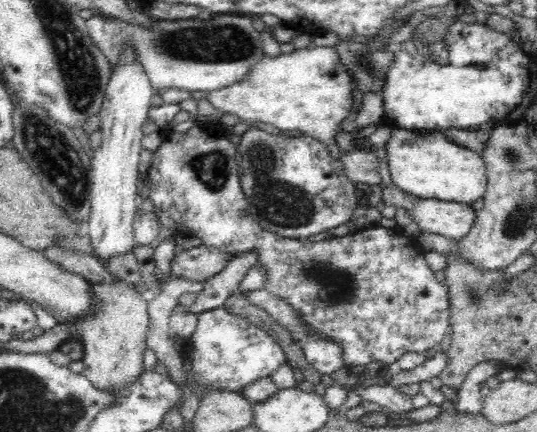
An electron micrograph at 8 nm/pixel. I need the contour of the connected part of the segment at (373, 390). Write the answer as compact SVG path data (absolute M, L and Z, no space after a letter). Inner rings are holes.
M357 384L355 392L367 403L379 404L383 408L388 408L391 412L404 413L413 410L411 395L405 395L398 389L387 384L374 384L366 387Z

